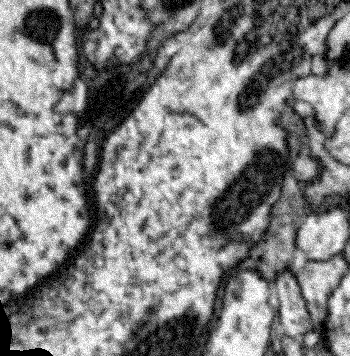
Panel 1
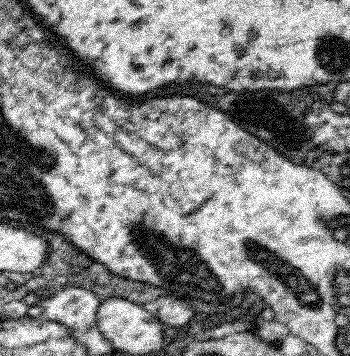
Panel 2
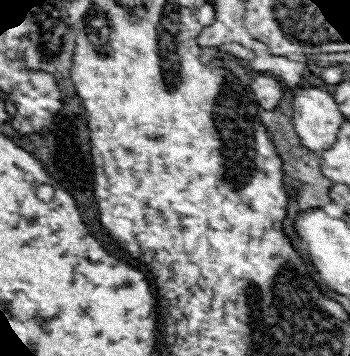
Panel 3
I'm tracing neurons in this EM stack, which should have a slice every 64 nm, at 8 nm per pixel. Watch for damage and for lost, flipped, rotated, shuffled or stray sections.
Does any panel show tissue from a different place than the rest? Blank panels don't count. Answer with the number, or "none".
none

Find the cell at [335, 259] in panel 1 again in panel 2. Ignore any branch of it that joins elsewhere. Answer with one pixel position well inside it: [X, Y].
[75, 308]

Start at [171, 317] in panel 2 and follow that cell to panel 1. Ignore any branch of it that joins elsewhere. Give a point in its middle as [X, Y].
[306, 168]

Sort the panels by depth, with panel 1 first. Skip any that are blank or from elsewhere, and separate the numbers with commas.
1, 3, 2

